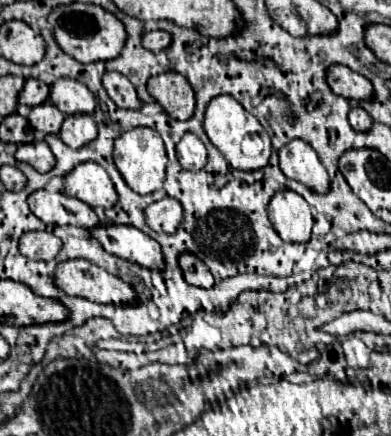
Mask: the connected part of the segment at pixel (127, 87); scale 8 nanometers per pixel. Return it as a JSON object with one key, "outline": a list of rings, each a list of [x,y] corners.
{"outline":[[[106,72],[104,78],[102,78],[102,84],[104,84],[108,96],[114,100],[116,106],[132,108],[132,110],[142,108],[142,102],[140,102],[140,98],[136,94],[136,88],[120,72]]]}

